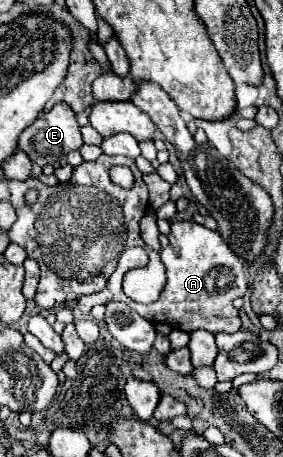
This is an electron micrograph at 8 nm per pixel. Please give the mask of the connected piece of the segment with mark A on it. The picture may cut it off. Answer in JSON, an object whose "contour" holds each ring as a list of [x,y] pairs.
{"contour":[[[192,220],[172,222],[170,244],[160,250],[160,258],[162,258],[162,264],[166,266],[166,286],[160,294],[160,300],[156,300],[154,304],[142,306],[142,304],[132,302],[122,292],[122,276],[130,270],[130,248],[128,248],[120,256],[118,266],[108,280],[108,286],[102,292],[88,294],[78,300],[80,312],[90,314],[90,310],[96,304],[106,306],[110,302],[124,302],[134,312],[138,312],[142,318],[156,322],[156,324],[164,322],[164,324],[170,324],[172,328],[180,328],[184,332],[204,328],[212,334],[218,334],[218,332],[232,334],[232,332],[240,330],[240,316],[238,316],[238,310],[232,306],[232,300],[246,294],[248,280],[242,270],[242,258],[236,256],[214,230],[208,230],[206,226],[196,224]]]}

